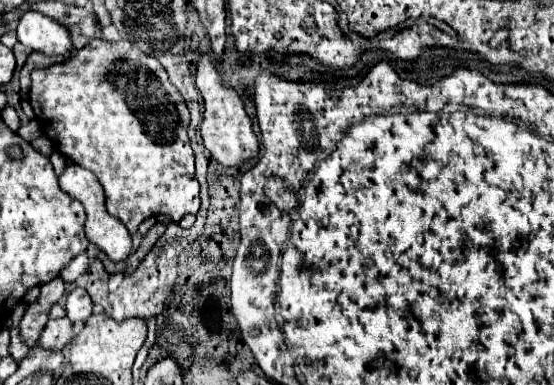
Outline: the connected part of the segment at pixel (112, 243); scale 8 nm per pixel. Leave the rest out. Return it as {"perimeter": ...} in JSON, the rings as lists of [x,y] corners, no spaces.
{"perimeter":[[[67,165],[65,171],[59,175],[59,187],[61,187],[67,195],[71,195],[71,197],[75,197],[77,201],[83,203],[85,215],[87,215],[87,219],[85,219],[85,235],[87,235],[87,239],[89,239],[93,245],[97,245],[113,263],[125,261],[125,259],[129,257],[129,253],[131,253],[131,235],[129,235],[127,227],[125,227],[119,219],[115,219],[115,217],[111,217],[111,215],[107,213],[103,187],[99,185],[97,177],[95,177],[91,171],[79,167],[79,165]]]}

